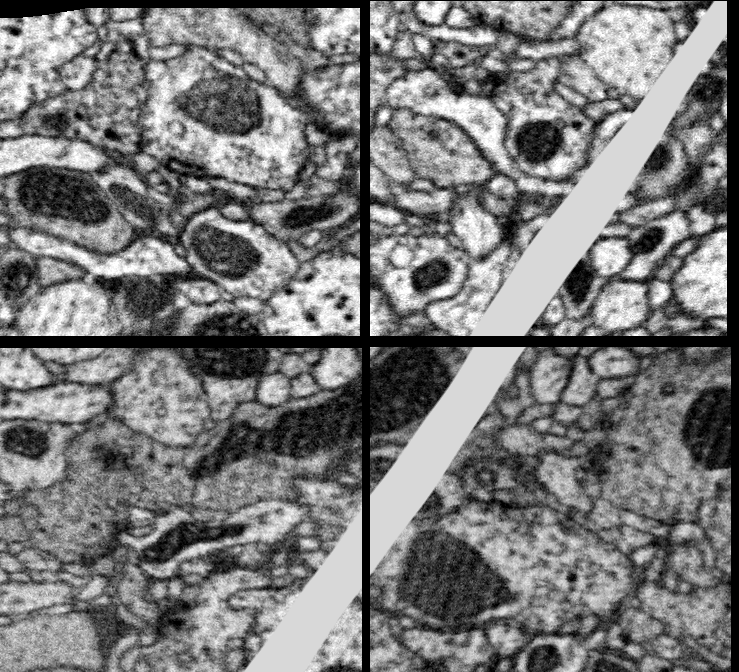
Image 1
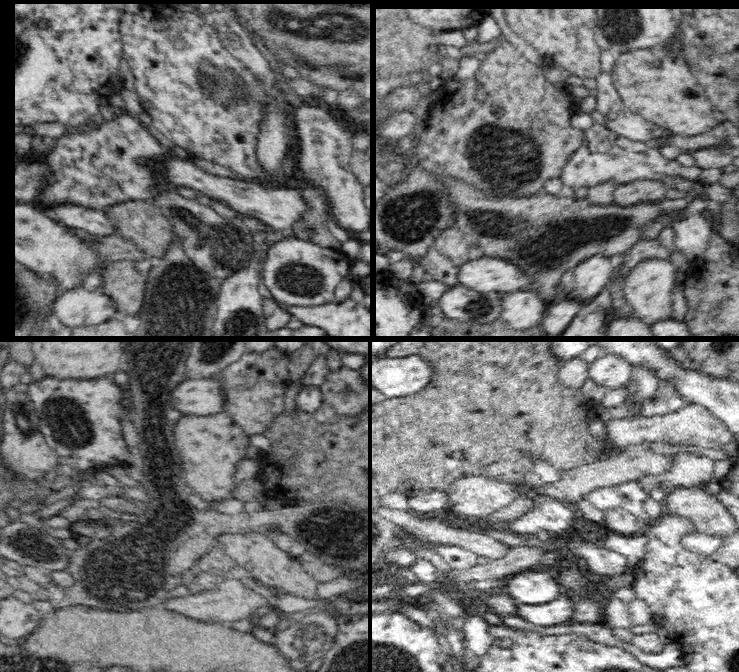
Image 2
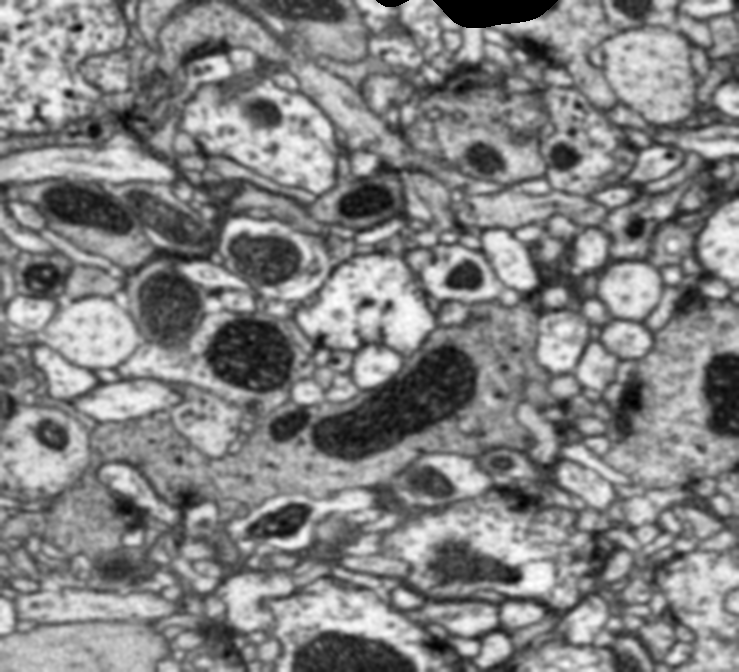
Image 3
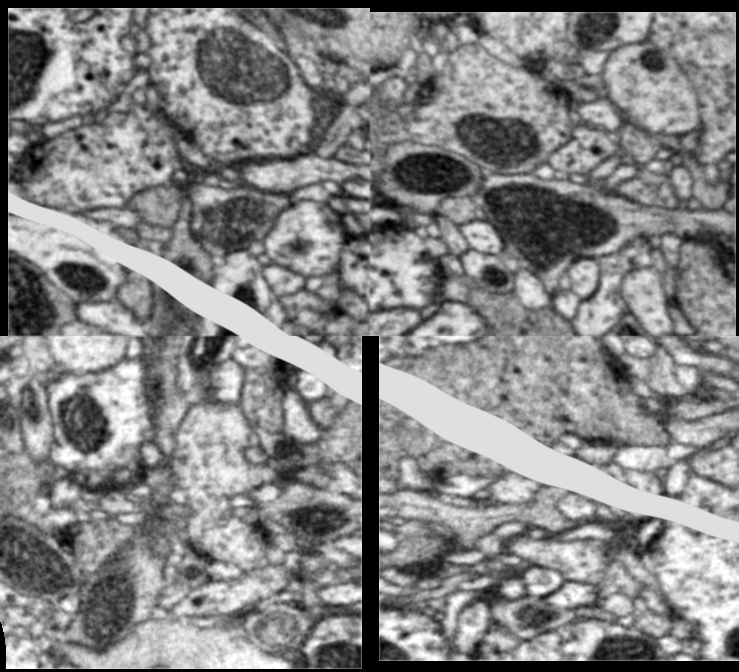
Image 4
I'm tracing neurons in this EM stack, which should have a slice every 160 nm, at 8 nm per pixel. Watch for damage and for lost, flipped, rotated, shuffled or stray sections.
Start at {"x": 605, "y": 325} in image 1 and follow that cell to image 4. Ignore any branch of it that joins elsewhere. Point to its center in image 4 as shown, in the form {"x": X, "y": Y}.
{"x": 644, "y": 294}

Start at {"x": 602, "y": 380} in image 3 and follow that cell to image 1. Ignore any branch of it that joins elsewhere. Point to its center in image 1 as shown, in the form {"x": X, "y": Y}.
{"x": 582, "y": 386}

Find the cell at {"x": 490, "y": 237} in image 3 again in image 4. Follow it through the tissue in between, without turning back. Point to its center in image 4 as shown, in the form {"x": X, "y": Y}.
{"x": 530, "y": 290}

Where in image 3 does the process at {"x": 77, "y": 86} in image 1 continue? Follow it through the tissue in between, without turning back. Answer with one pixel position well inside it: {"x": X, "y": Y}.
{"x": 111, "y": 73}

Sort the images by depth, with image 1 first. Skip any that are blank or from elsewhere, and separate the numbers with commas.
1, 3, 2, 4

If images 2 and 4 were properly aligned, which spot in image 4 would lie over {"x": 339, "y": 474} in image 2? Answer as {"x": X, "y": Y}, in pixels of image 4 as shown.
{"x": 331, "y": 467}

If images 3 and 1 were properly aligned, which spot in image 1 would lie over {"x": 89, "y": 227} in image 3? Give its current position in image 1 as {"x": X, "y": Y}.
{"x": 72, "y": 214}

